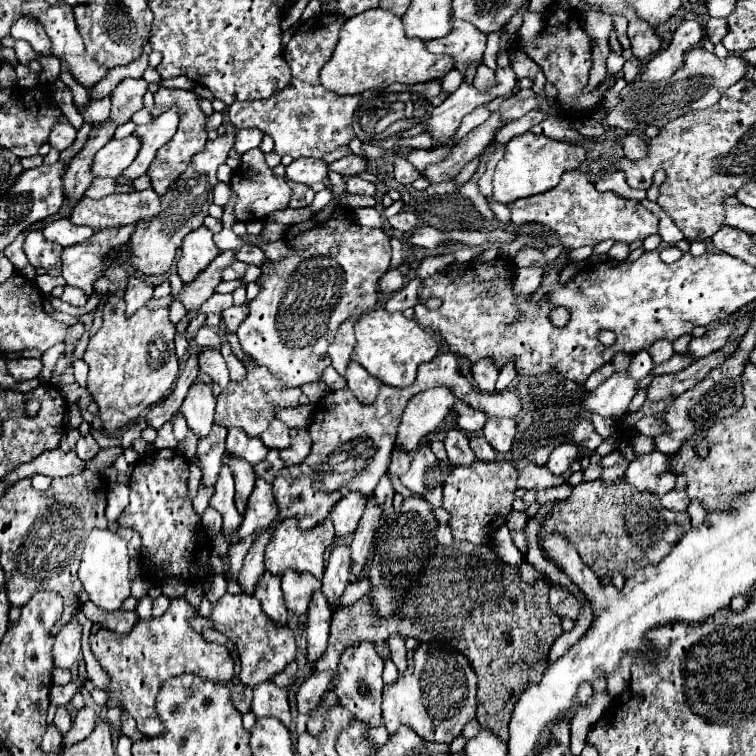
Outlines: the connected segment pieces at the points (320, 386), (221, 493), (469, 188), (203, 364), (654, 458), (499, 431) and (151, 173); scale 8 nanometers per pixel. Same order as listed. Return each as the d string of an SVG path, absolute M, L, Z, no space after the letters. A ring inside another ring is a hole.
M323 381L305 383L300 387L300 389L302 390L302 393L309 398L310 403L313 405L317 403L317 400L324 397L325 392L329 393L331 391Z
M222 465L220 477L218 477L214 489L216 489L216 493L210 499L210 507L214 507L222 515L222 519L224 519L222 531L226 535L238 531L238 527L242 523L242 515L238 513L238 509L234 505L234 479L232 479L232 473L228 471L228 467Z
M488 151L484 157L482 157L482 161L480 161L480 167L478 167L478 171L474 173L474 177L460 189L460 195L464 197L464 199L468 199L480 213L482 213L482 217L484 219L488 219L488 221L492 221L494 219L494 213L490 211L490 207L488 207L488 203L486 203L486 199L480 195L480 191L478 191L478 179L482 177L482 173L484 173L484 167L486 167L486 161L490 159L490 155L492 155L492 151Z
M204 349L198 353L198 363L200 363L200 369L204 373L210 375L212 381L216 381L222 389L228 385L230 377L228 377L228 369L226 369L226 361L224 357L220 355L218 349Z
M658 451L644 453L636 457L628 471L626 471L628 483L632 483L640 491L652 491L658 497L666 495L674 489L674 473L670 471L670 457Z
M490 417L482 429L484 439L498 451L498 453L508 453L512 439L516 433L516 421L514 419L500 419L500 417Z
M160 87L156 93L154 93L154 107L150 109L152 117L158 117L162 115L164 111L172 109L172 107L178 107L178 115L180 115L180 125L178 125L178 131L176 135L164 145L160 147L156 159L152 161L152 165L148 167L148 177L150 177L150 183L152 183L152 189L158 193L158 195L164 195L164 191L168 189L168 185L172 181L178 179L178 175L188 167L192 155L200 153L208 141L208 133L206 133L206 115L200 111L198 107L198 97L192 93L192 91L182 91L182 89L164 89Z

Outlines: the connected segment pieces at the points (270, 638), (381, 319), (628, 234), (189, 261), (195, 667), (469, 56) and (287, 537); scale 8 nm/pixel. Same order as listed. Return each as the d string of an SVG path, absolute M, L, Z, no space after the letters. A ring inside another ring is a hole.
M224 595L216 603L212 603L212 613L210 619L214 623L214 629L224 633L240 653L242 661L242 671L240 671L240 681L244 685L258 685L262 681L268 681L272 675L284 671L284 667L294 661L296 655L296 643L294 643L294 633L284 627L276 629L260 609L260 601L250 601L250 597L240 597L240 595Z
M386 309L364 313L358 319L354 331L358 345L352 351L352 361L360 363L372 377L390 387L408 387L410 383L414 383L418 365L432 361L438 351L434 337L414 319L406 319L402 313L388 313Z
M582 171L564 173L554 189L536 197L512 201L508 203L508 209L516 227L522 227L530 221L546 225L558 235L558 241L564 245L564 249L594 245L604 239L632 243L636 239L646 239L648 235L658 233L658 215L648 211L640 201L630 201L610 191L600 193Z
M200 227L184 237L182 257L178 261L178 275L182 281L192 281L200 271L204 271L216 257L216 245L212 241L212 231Z
M172 599L168 611L158 619L138 621L128 635L120 635L108 629L100 629L90 637L90 649L100 667L110 677L106 707L120 707L128 711L144 737L156 737L162 731L162 723L156 715L156 693L170 677L192 673L216 683L230 683L234 675L234 661L224 645L206 643L200 633L190 629L190 619L196 611L180 599Z
M452 17L452 31L446 37L424 43L430 53L446 53L454 59L454 69L464 75L464 83L472 85L478 63L486 49L486 35L466 21Z
M286 519L284 523L280 523L268 545L266 545L266 569L272 575L282 577L286 571L298 571L298 573L312 573L316 579L322 579L324 575L324 555L326 549L334 547L334 531L332 531L332 523L330 519L326 519L320 527L314 527L312 531L296 531L296 519Z

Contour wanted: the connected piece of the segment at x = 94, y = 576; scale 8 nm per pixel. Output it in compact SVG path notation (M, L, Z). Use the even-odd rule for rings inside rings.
M92 529L86 541L82 563L78 569L78 577L90 595L90 601L104 611L116 611L130 597L130 581L128 581L128 551L126 541L118 537L118 533L110 529Z

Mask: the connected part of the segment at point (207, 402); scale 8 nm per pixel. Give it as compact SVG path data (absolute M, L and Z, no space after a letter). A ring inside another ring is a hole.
M196 381L188 389L180 411L186 417L188 427L198 437L204 437L204 435L208 435L208 431L214 423L214 407L216 407L216 397L212 395L212 387L202 381Z

